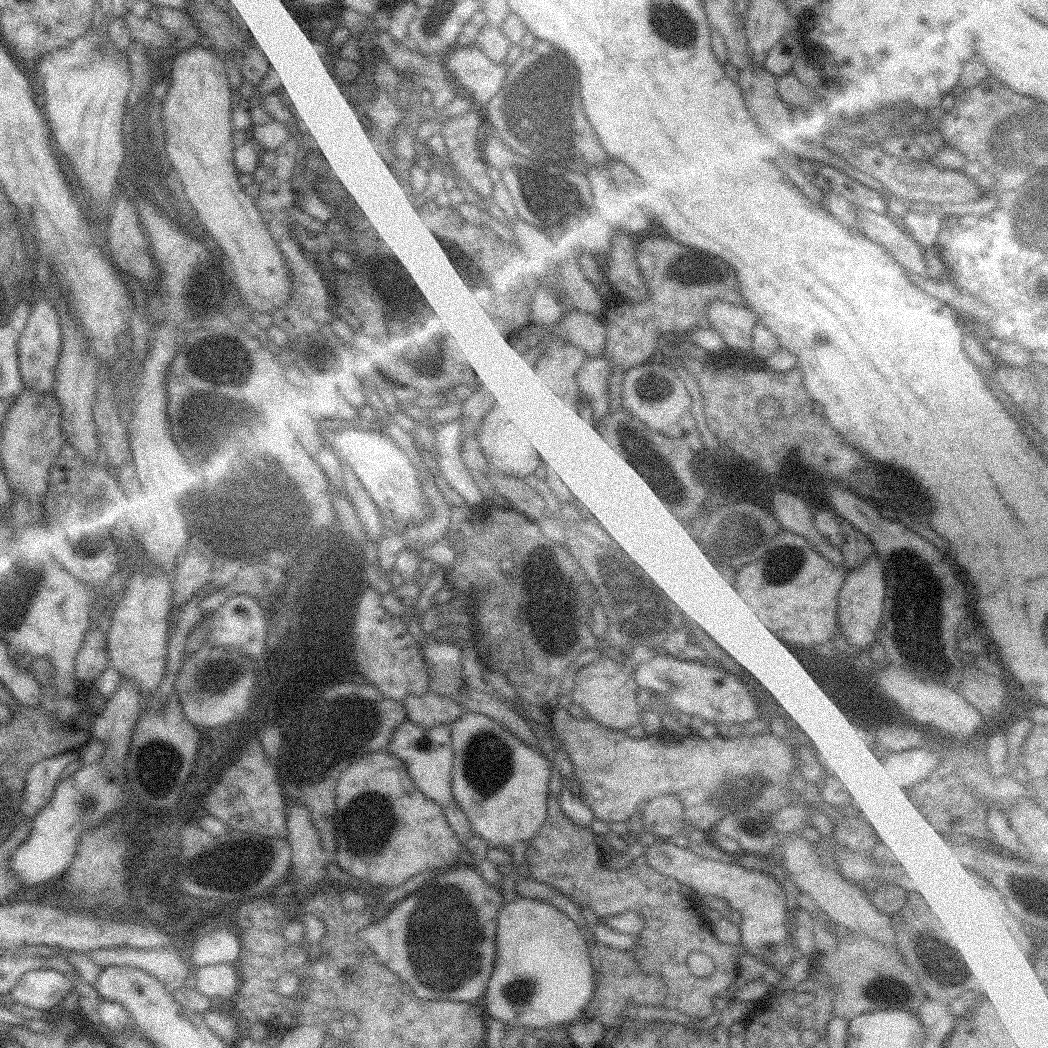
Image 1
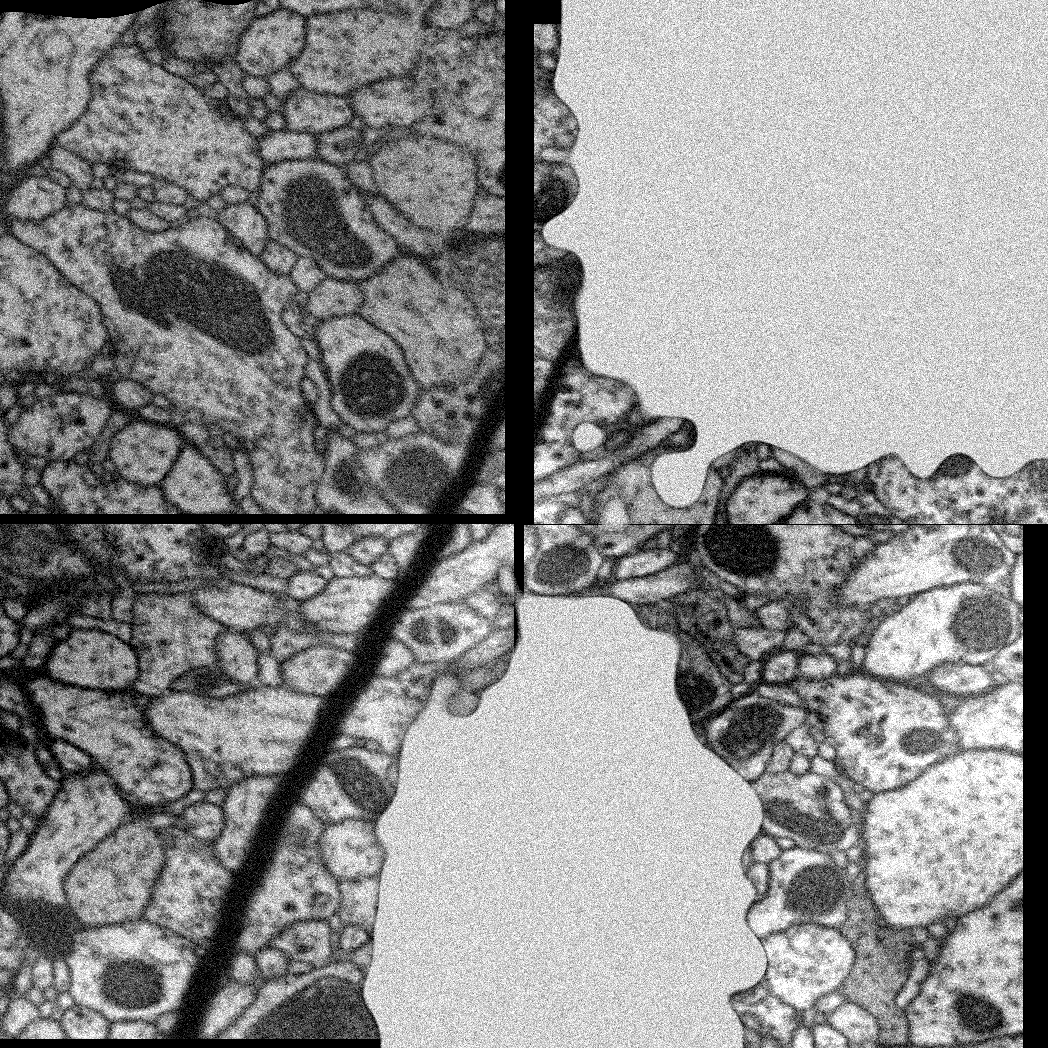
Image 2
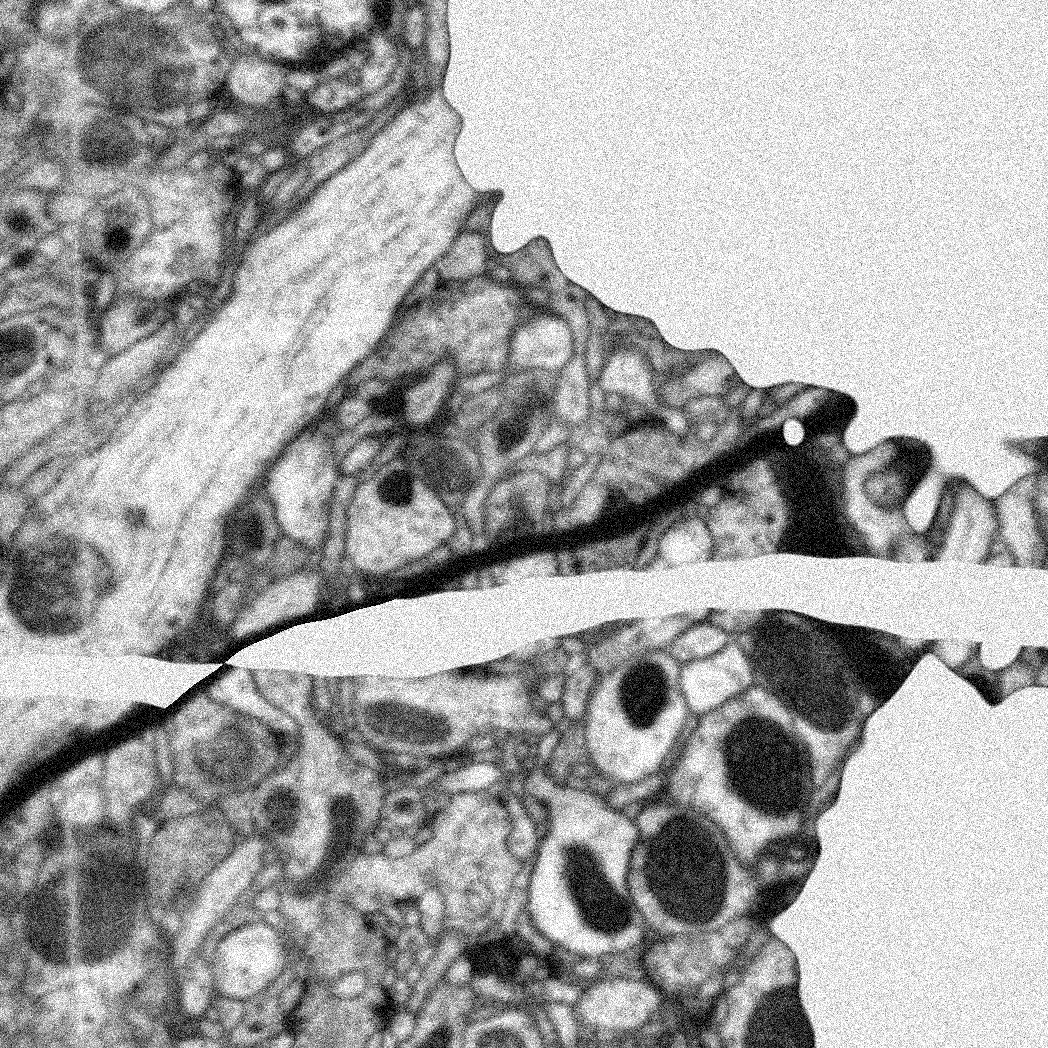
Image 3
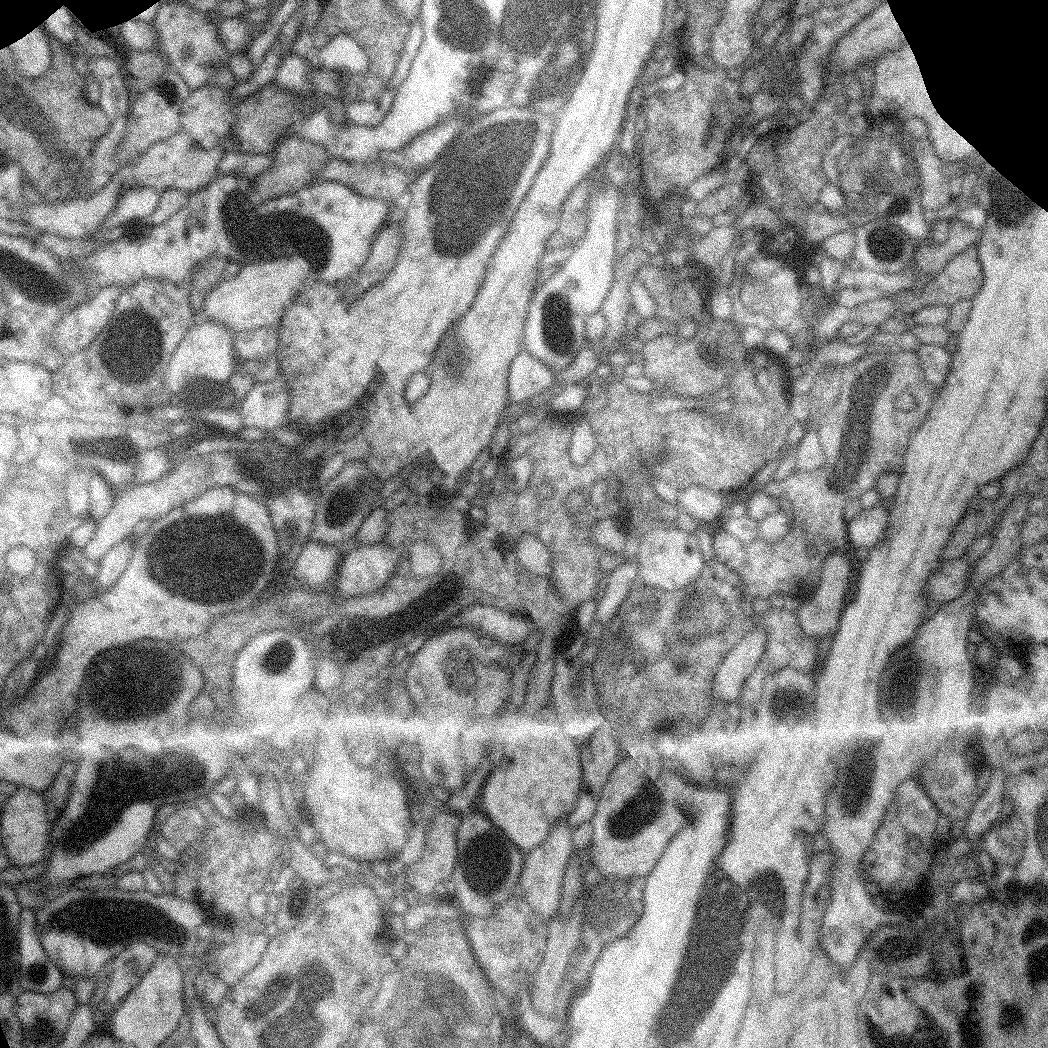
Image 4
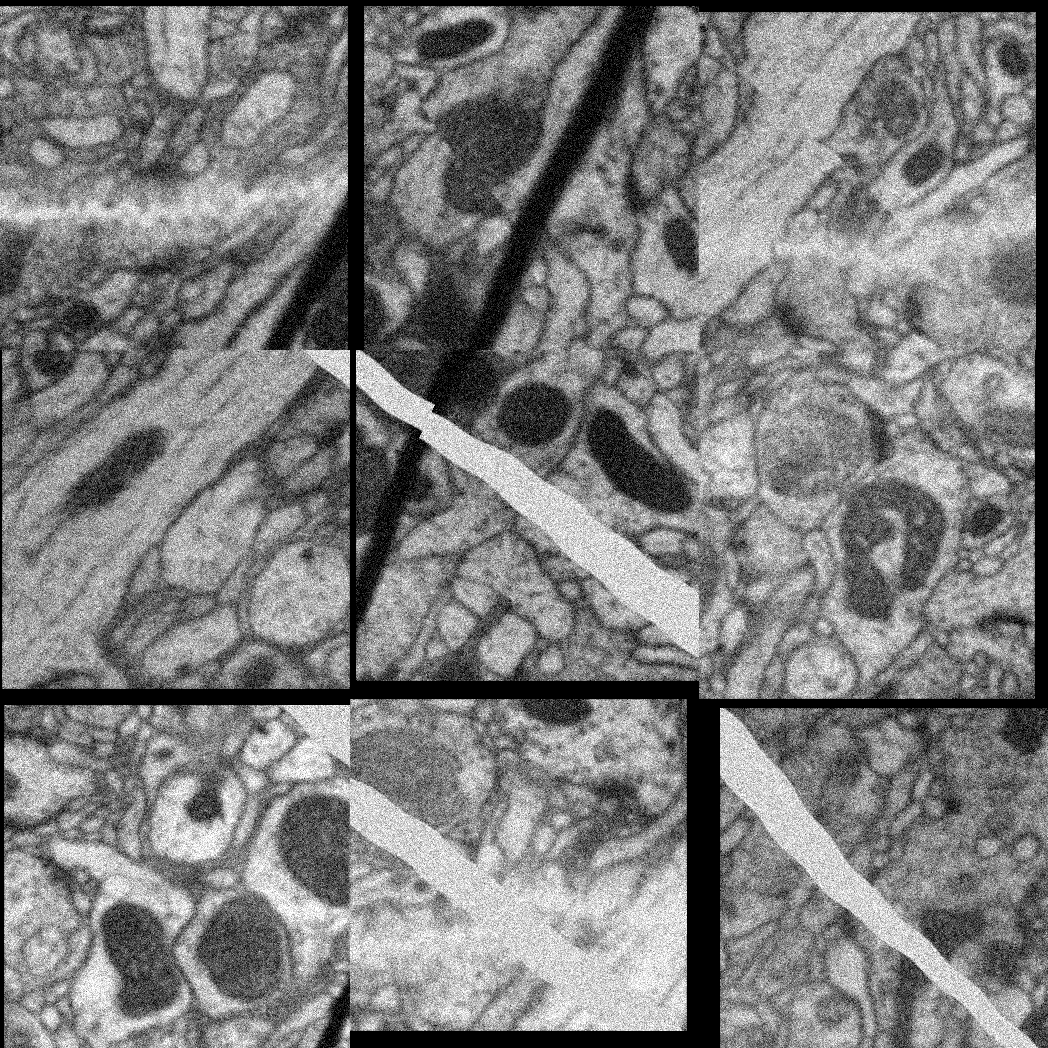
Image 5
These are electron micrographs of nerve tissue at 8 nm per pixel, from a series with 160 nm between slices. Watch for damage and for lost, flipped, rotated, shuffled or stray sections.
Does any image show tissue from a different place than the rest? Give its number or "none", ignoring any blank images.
2

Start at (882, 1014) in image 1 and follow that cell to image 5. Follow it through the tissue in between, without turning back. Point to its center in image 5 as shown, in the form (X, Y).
(823, 671)

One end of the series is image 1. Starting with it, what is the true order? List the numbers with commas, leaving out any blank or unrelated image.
1, 3, 5, 4

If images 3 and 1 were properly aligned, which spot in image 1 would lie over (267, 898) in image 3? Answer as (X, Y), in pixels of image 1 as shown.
(859, 980)

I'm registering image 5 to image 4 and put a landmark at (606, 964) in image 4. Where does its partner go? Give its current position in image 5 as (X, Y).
(110, 607)

